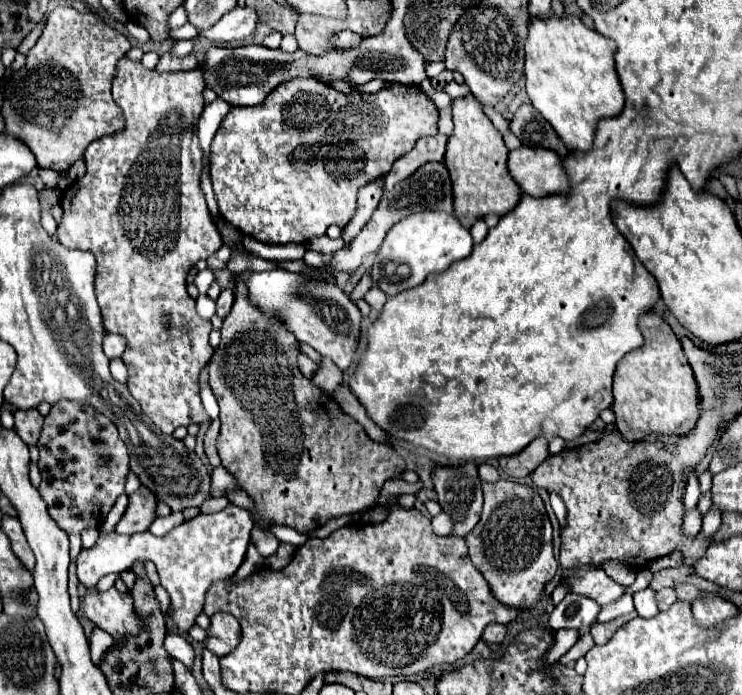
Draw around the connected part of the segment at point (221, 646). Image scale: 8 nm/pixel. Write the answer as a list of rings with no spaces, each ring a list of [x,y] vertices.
[[[215,613],[211,617],[211,627],[207,629],[207,633],[209,637],[205,645],[219,657],[231,653],[233,647],[237,647],[237,643],[241,641],[241,625],[233,615],[227,613]]]

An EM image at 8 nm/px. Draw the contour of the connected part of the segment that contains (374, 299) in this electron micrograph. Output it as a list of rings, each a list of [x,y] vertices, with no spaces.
[[[371,287],[371,289],[367,291],[367,295],[365,295],[365,301],[367,301],[375,311],[381,311],[383,305],[385,305],[385,301],[387,301],[387,295],[385,295],[381,289]]]

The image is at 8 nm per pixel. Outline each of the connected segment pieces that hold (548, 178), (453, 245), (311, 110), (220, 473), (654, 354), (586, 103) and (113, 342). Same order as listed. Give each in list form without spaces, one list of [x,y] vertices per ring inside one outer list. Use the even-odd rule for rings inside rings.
[[[519,147],[509,153],[509,173],[519,183],[521,191],[533,197],[545,197],[545,195],[557,195],[569,191],[569,175],[565,173],[563,159],[555,151],[545,151],[539,147]]]
[[[445,211],[413,213],[389,229],[381,249],[375,253],[371,277],[387,295],[395,295],[403,289],[421,285],[431,273],[445,271],[453,261],[465,259],[471,249],[473,239],[469,229],[465,229],[453,215]]]
[[[291,79],[281,83],[281,87],[273,89],[269,99],[265,99],[265,103],[257,105],[257,107],[233,107],[227,117],[223,119],[213,145],[211,145],[211,181],[213,181],[213,191],[215,191],[215,199],[219,205],[219,215],[229,221],[233,227],[237,227],[241,233],[255,237],[257,241],[263,243],[284,245],[287,243],[305,243],[313,237],[321,237],[325,235],[329,225],[337,225],[337,227],[345,227],[357,209],[357,191],[365,185],[371,183],[383,175],[387,175],[387,171],[393,167],[393,163],[403,157],[405,153],[409,153],[415,147],[415,141],[419,137],[427,137],[427,135],[435,135],[437,133],[437,107],[435,103],[415,85],[401,85],[401,83],[387,83],[379,93],[375,95],[367,95],[367,93],[339,93],[337,89],[317,81],[317,79]]]
[[[245,291],[235,293],[235,303],[231,313],[223,319],[223,327],[221,327],[221,343],[215,349],[211,361],[209,361],[209,385],[217,397],[217,403],[221,407],[221,433],[217,439],[217,451],[221,457],[221,465],[213,468],[211,473],[211,491],[212,497],[221,497],[226,492],[234,489],[245,489],[249,493],[249,497],[255,501],[257,505],[257,517],[265,519],[269,525],[287,525],[297,529],[299,533],[309,533],[317,527],[321,527],[325,521],[333,519],[333,517],[341,517],[341,515],[351,515],[351,513],[359,513],[363,509],[371,509],[377,505],[381,487],[387,479],[391,479],[397,471],[403,471],[405,463],[403,459],[397,455],[397,451],[389,445],[377,445],[373,443],[367,435],[365,429],[351,419],[349,415],[345,415],[339,405],[333,401],[333,397],[323,399],[323,393],[313,387],[313,383],[309,379],[305,379],[297,367],[297,357],[299,353],[299,341],[295,339],[295,335],[289,335],[289,331],[285,331],[285,327],[277,327],[277,323],[273,323],[273,319],[265,319],[265,315],[261,315],[247,299],[245,299]]]
[[[645,311],[639,317],[639,329],[643,333],[645,345],[627,353],[615,371],[613,381],[613,413],[615,413],[615,425],[625,435],[625,439],[643,439],[643,435],[653,433],[665,433],[665,435],[679,435],[693,429],[693,423],[697,421],[699,407],[697,407],[697,383],[693,379],[693,371],[683,355],[681,343],[671,331],[671,327],[653,311]]]
[[[531,17],[525,77],[533,107],[555,127],[569,151],[589,151],[597,123],[621,113],[623,91],[613,63],[613,41],[587,29],[579,17]]]
[[[107,333],[105,335],[105,341],[103,341],[103,351],[109,359],[115,359],[115,357],[121,357],[123,351],[125,351],[125,339],[121,339],[121,335],[111,335]]]

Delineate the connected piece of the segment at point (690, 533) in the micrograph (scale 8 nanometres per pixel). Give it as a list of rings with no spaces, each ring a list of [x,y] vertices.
[[[697,509],[687,511],[685,519],[683,519],[683,535],[687,537],[695,537],[701,531],[701,515]]]

